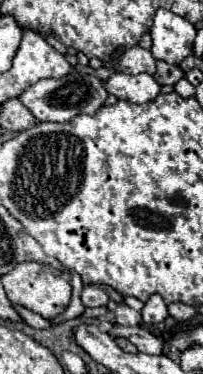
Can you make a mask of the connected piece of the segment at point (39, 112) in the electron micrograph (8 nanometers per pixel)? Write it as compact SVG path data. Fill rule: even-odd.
M70 70L64 78L48 78L38 80L34 86L30 86L22 96L20 102L40 120L48 122L68 122L78 114L94 114L104 100L108 98L108 92L104 88L104 82L96 78L94 74L78 74L76 70Z

